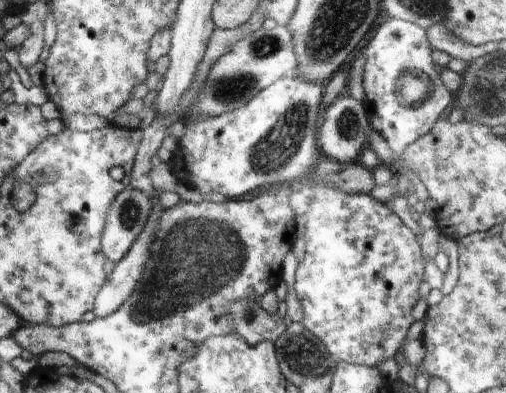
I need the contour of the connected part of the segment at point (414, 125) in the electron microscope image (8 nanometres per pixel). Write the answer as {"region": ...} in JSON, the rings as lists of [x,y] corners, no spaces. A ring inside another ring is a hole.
{"region":[[[387,17],[377,29],[373,39],[363,49],[362,86],[365,113],[370,127],[381,134],[399,157],[411,143],[427,135],[437,120],[443,116],[447,103],[455,102],[453,95],[441,81],[435,69],[426,30],[416,23]]]}

